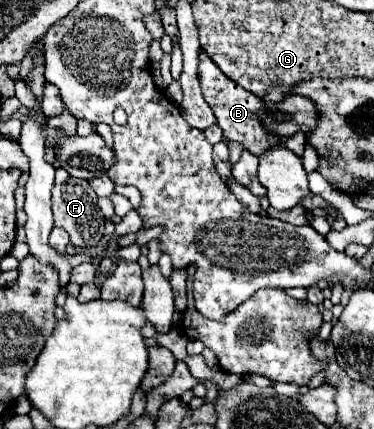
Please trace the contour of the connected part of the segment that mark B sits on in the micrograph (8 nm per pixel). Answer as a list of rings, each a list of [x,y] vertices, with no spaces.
[[[200,50],[200,58],[198,58],[198,82],[202,88],[202,96],[208,102],[208,106],[212,108],[214,116],[218,118],[218,126],[222,128],[226,140],[236,140],[236,142],[244,144],[244,148],[248,152],[252,152],[254,156],[260,156],[268,148],[282,142],[278,136],[270,136],[260,124],[260,116],[264,114],[262,100],[258,96],[252,96],[248,90],[240,88],[236,82],[228,80],[220,72],[220,68],[216,68],[216,64],[208,58],[208,54],[204,50]]]

